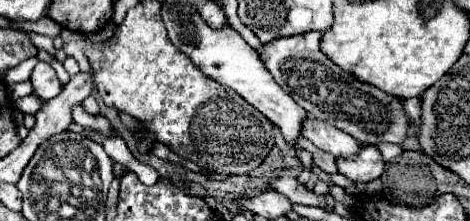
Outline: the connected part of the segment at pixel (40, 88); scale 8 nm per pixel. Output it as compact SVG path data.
M39 61L31 73L31 83L35 89L35 95L39 95L41 99L49 101L55 95L59 95L59 91L63 89L63 85L59 83L53 67L45 61Z

